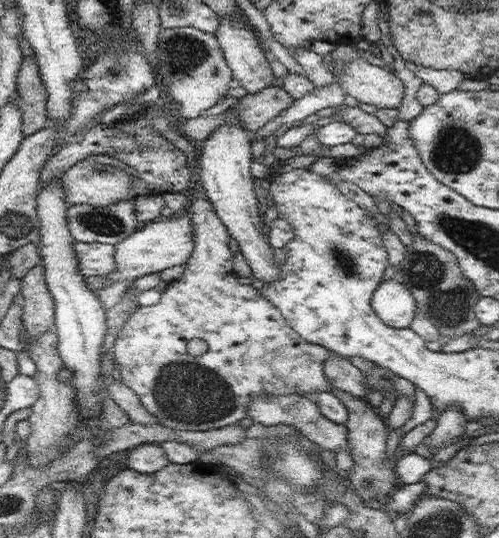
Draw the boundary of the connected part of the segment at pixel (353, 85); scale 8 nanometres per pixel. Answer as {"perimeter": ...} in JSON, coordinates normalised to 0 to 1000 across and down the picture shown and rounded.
{"perimeter":[[[721,106],[697,112],[673,149],[693,175],[760,203],[796,203],[812,178],[812,156],[786,128],[772,130]]]}

